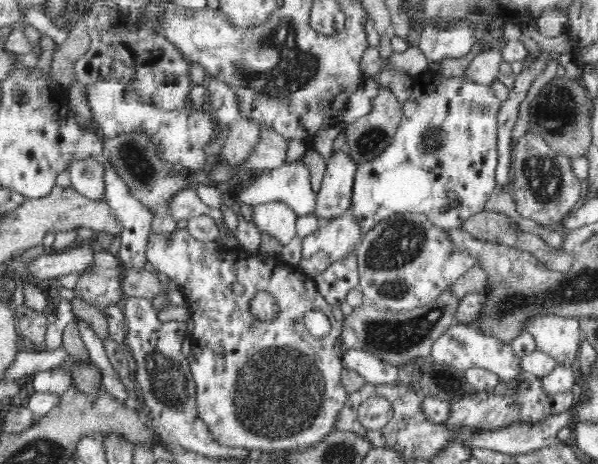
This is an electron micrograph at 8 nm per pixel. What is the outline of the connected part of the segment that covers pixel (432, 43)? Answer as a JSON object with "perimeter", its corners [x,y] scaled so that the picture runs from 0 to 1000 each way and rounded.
{"perimeter":[[[766,41],[766,47],[747,65],[724,54],[707,60],[699,101],[717,127],[717,134],[741,134],[751,127],[774,127],[794,93],[786,47]]]}

